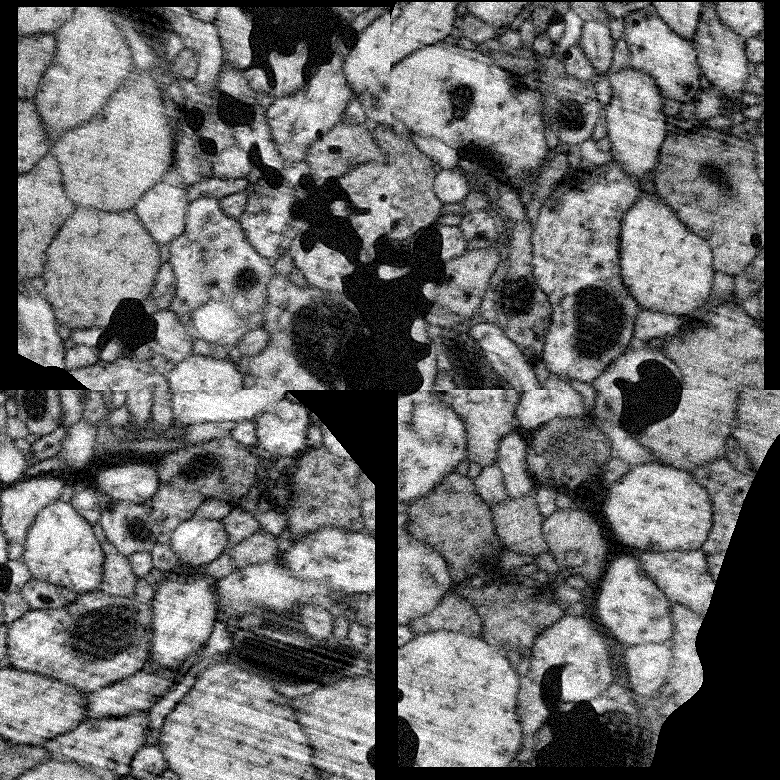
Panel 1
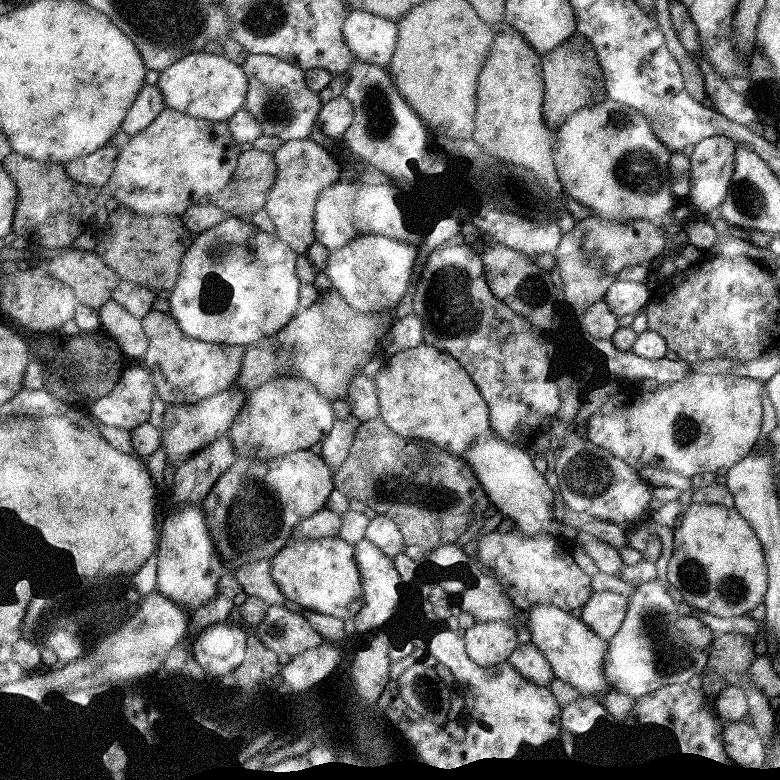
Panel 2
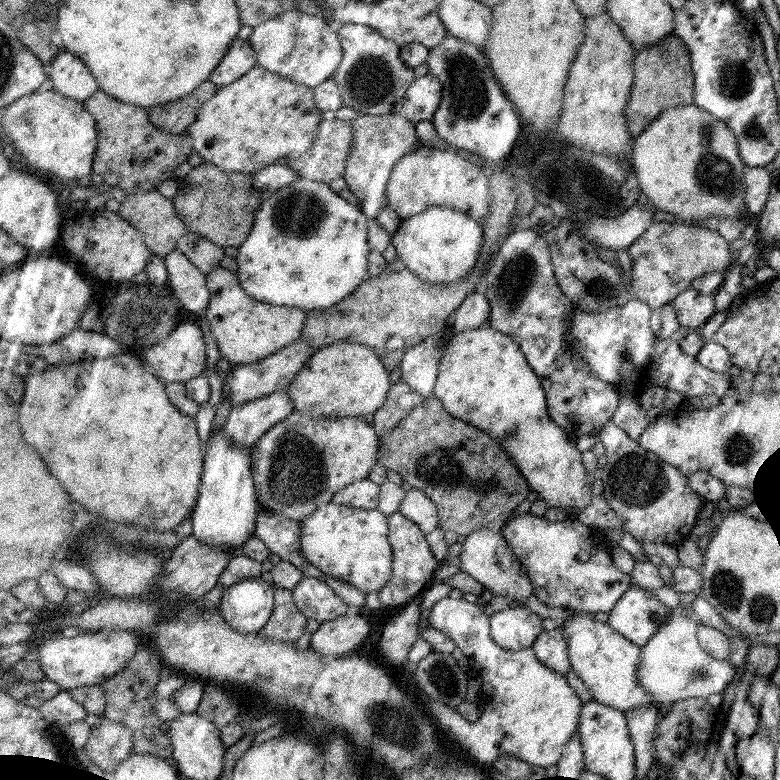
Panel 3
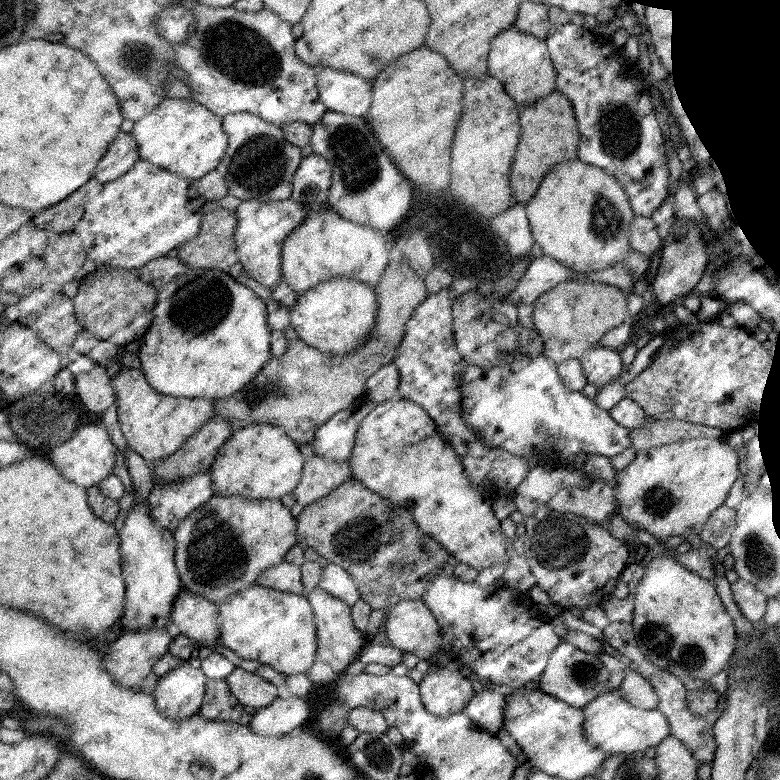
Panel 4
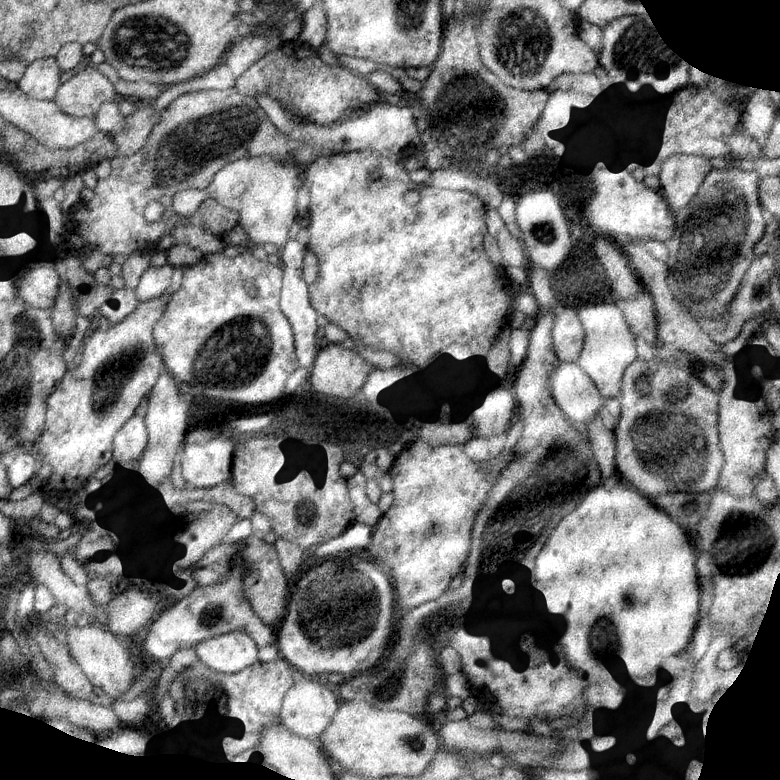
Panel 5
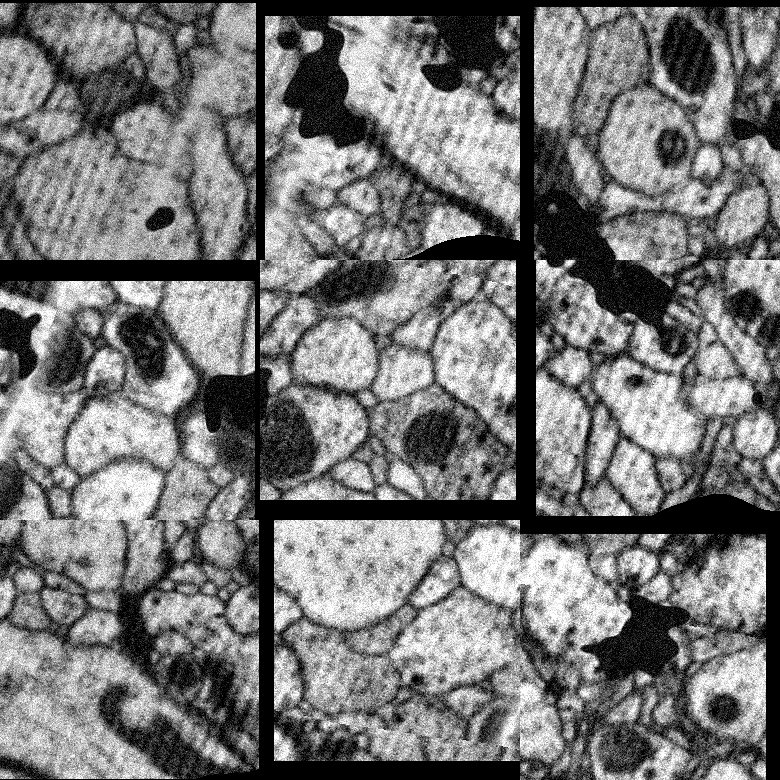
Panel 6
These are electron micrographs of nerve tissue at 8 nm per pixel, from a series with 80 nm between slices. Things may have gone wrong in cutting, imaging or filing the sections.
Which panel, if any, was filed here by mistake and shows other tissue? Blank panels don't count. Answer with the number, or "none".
5

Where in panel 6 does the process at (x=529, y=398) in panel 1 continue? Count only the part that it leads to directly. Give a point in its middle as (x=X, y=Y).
(x=144, y=133)

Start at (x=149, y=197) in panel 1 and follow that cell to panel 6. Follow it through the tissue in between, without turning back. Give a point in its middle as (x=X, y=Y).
(x=141, y=286)

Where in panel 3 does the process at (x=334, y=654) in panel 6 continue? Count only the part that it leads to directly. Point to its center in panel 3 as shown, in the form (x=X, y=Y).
(x=132, y=154)

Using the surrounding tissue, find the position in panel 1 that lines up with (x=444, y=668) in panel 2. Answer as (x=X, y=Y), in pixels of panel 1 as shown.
(x=12, y=410)

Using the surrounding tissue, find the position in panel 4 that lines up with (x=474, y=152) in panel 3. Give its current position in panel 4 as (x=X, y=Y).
(x=368, y=226)

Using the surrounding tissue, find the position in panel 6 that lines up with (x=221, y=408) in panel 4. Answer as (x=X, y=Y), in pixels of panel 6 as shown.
(x=300, y=302)

